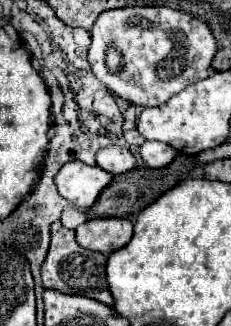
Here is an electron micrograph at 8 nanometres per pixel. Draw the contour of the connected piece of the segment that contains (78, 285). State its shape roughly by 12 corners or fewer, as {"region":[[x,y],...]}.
{"region":[[52,225],[42,265],[46,289],[110,307],[106,255]]}

